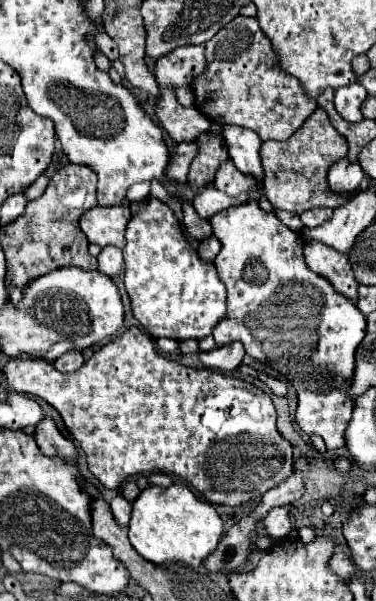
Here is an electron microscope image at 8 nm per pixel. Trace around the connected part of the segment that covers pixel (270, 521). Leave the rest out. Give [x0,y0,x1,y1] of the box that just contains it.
[262,504,294,538]

